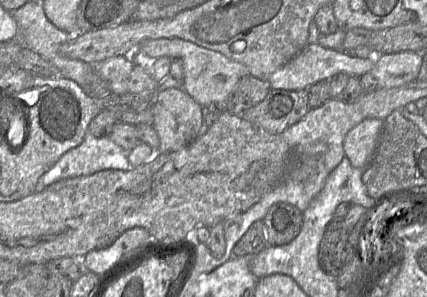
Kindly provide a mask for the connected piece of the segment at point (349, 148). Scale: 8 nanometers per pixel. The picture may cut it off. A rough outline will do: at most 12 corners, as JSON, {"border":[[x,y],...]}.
{"border":[[366,118],[346,134],[343,149],[354,167],[371,162],[382,119]]}

